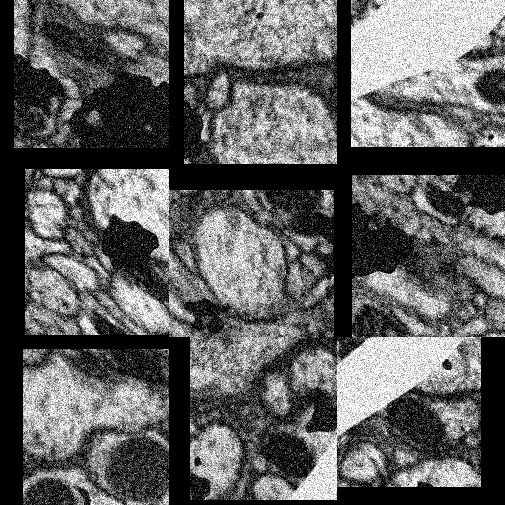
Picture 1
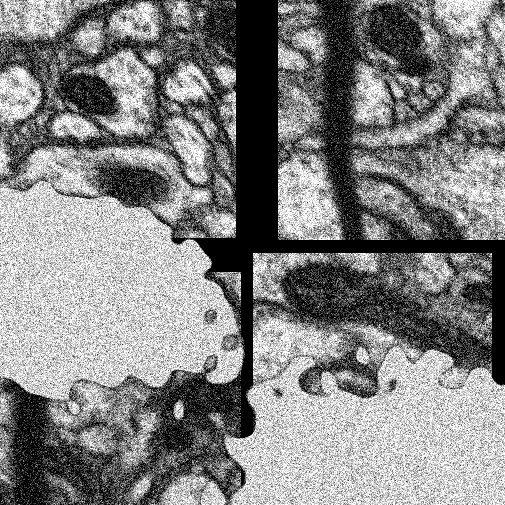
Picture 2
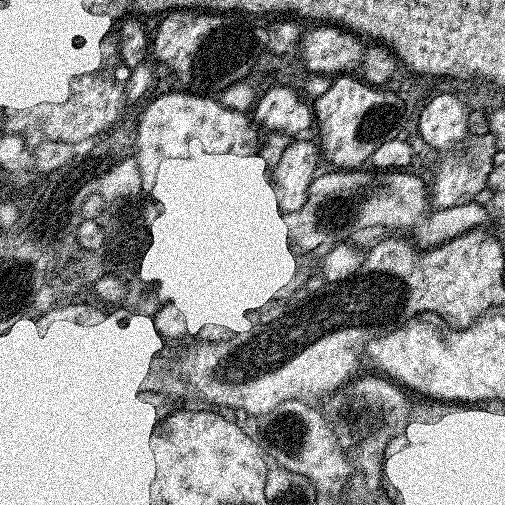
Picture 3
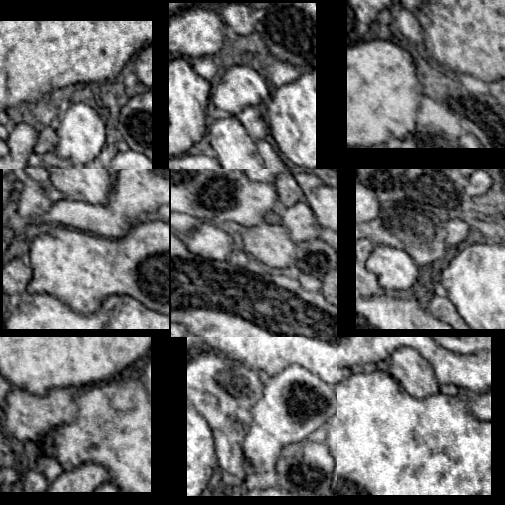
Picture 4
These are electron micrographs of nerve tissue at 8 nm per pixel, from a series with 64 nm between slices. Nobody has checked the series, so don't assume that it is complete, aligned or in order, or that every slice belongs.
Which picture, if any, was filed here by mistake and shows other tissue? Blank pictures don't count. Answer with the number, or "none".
none

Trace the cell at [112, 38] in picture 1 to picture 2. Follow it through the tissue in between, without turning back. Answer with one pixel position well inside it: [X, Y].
[97, 440]

